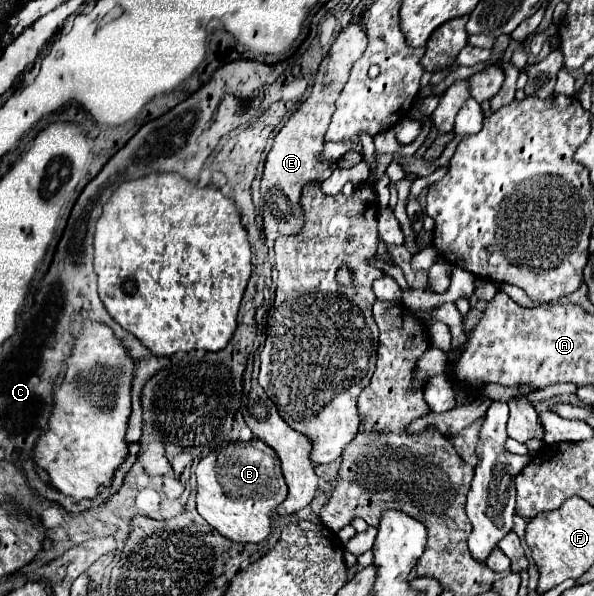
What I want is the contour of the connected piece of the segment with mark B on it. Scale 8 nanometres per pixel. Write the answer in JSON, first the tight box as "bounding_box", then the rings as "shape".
{"bounding_box":[196,439,288,543],"shape":[[[252,439],[248,443],[236,443],[222,451],[214,451],[206,455],[198,467],[196,467],[196,479],[198,479],[198,495],[196,495],[196,509],[206,519],[206,523],[222,533],[224,537],[236,541],[236,543],[260,543],[270,535],[270,523],[274,509],[286,499],[288,487],[284,483],[280,461],[274,449],[270,449],[260,439]]]}

